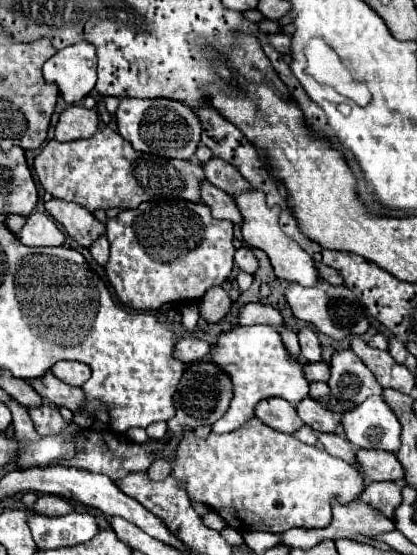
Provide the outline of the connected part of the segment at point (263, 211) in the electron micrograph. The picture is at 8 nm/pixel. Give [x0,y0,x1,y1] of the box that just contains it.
[234,189,344,287]

